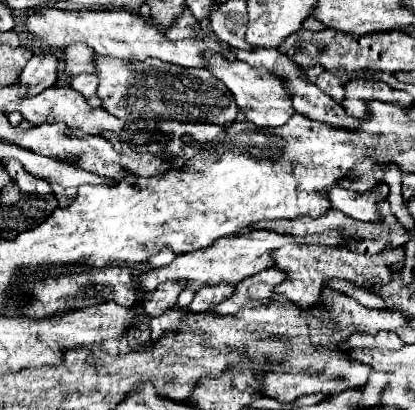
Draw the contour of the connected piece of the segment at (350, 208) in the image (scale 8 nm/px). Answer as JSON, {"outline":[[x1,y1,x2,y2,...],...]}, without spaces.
{"outline":[[379,183,377,187,373,187,371,191,365,191,365,193,349,191,349,189,343,189,343,187,333,187,329,191,329,199,333,203,333,209,343,211,351,219,369,221,369,223,379,221,377,203,385,201,387,195,389,195,387,183]]}

